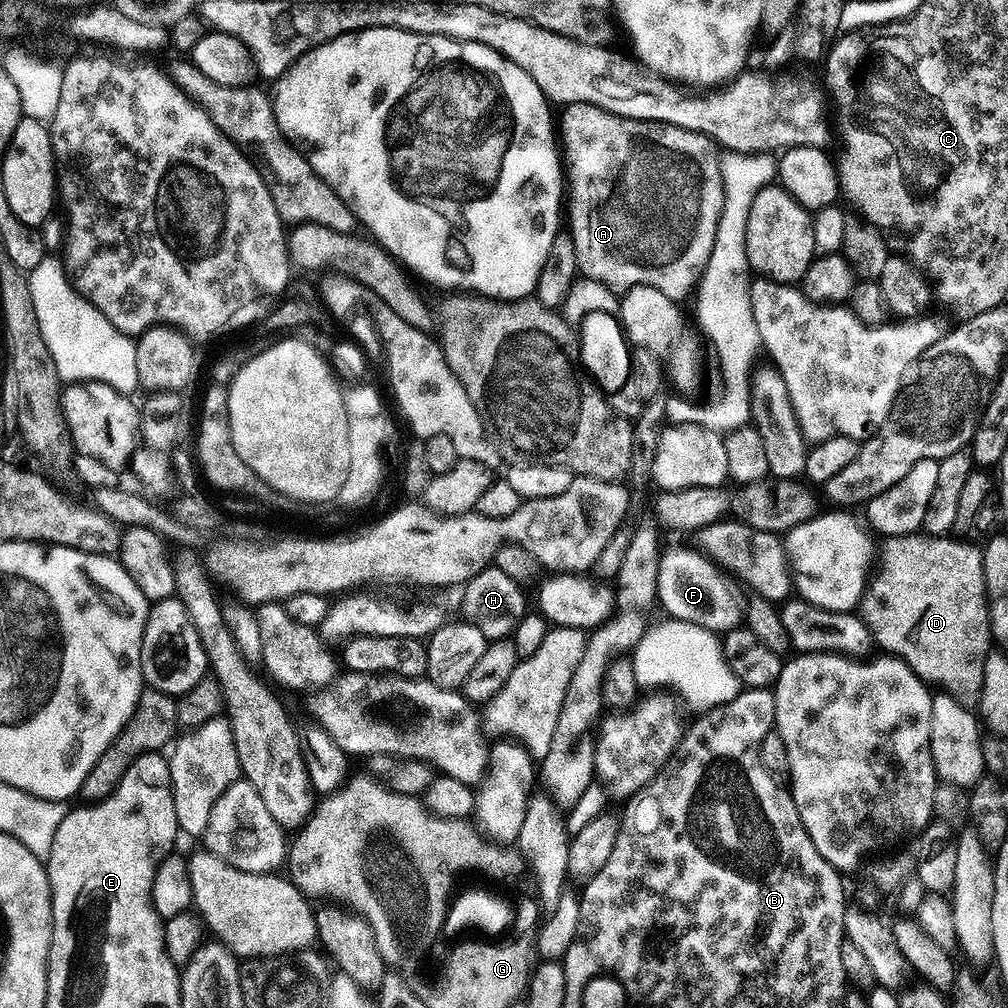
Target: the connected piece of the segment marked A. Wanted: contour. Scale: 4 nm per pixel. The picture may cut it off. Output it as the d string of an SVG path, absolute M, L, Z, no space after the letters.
M643 121L640 127L635 129L634 134L640 138L640 144L633 145L634 155L631 160L628 158L627 148L624 144L621 147L612 145L612 152L604 152L608 160L604 164L616 164L617 171L624 172L624 176L616 176L620 184L588 184L588 180L576 180L576 185L570 189L570 195L567 197L566 208L570 210L568 220L572 223L570 235L574 250L576 251L576 266L581 277L596 280L600 284L607 284L613 290L627 290L636 286L652 286L660 290L666 298L675 302L683 302L693 293L694 287L702 273L706 262L710 258L710 250L714 246L714 234L718 230L718 218L722 214L722 202L724 201L724 191L722 190L722 170L720 169L721 153L717 145L712 143L708 136L698 134L694 130L686 130L682 126L673 124L658 124L651 121Z

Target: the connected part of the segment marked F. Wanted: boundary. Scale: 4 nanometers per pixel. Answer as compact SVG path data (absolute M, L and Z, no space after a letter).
M665 547L661 551L656 578L658 604L668 611L665 613L671 619L690 622L717 634L741 627L741 609L736 609L736 598L729 592L727 582L720 578L717 565L707 555L693 548Z

